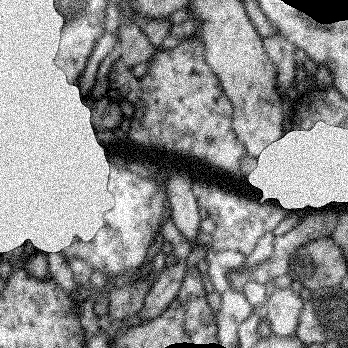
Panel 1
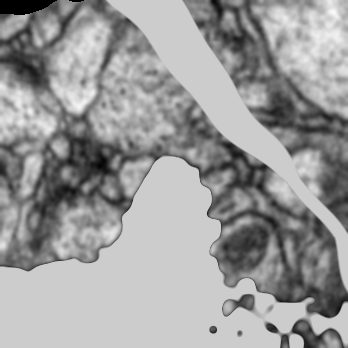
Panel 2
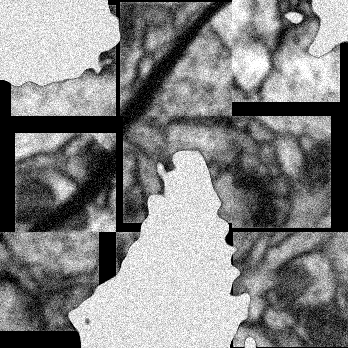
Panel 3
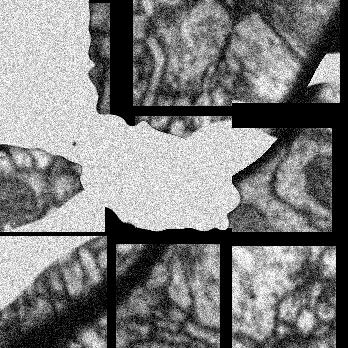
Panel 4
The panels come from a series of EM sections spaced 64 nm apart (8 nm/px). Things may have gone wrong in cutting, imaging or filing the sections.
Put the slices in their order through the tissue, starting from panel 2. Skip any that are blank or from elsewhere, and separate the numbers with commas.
2, 1, 3, 4

